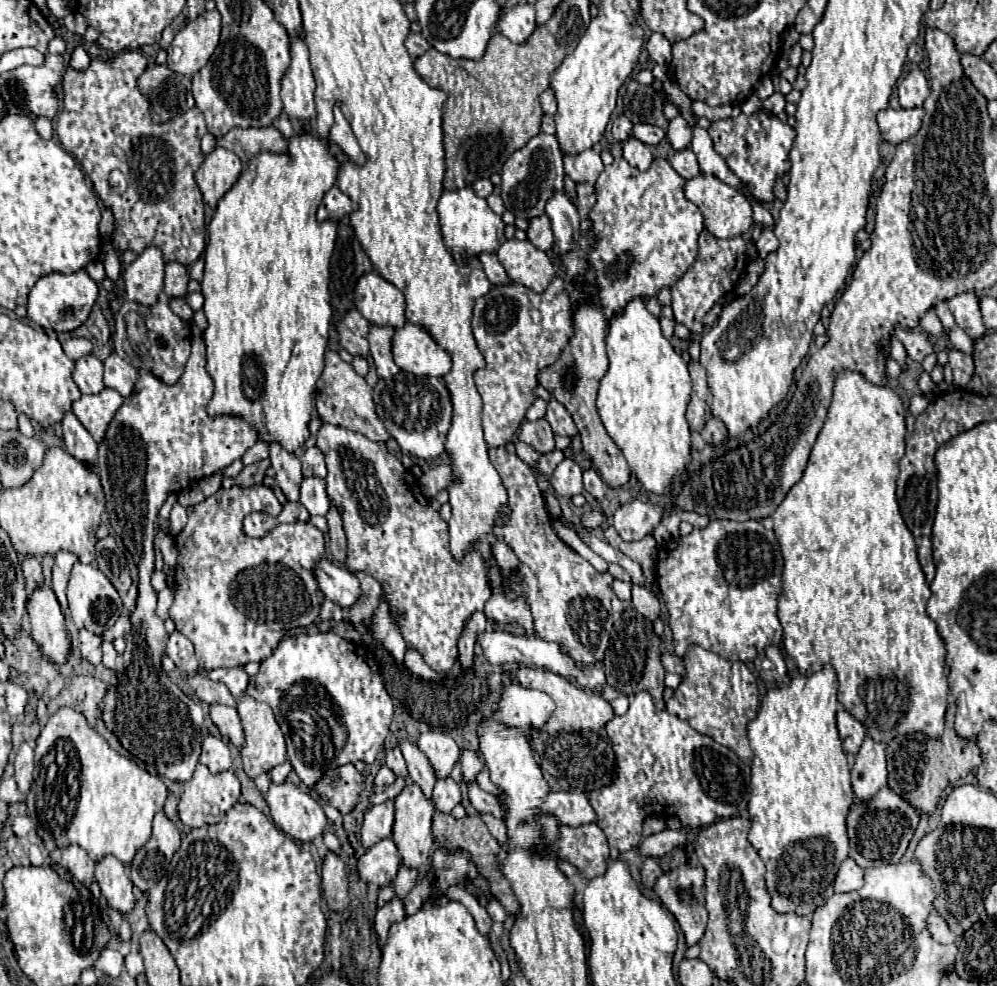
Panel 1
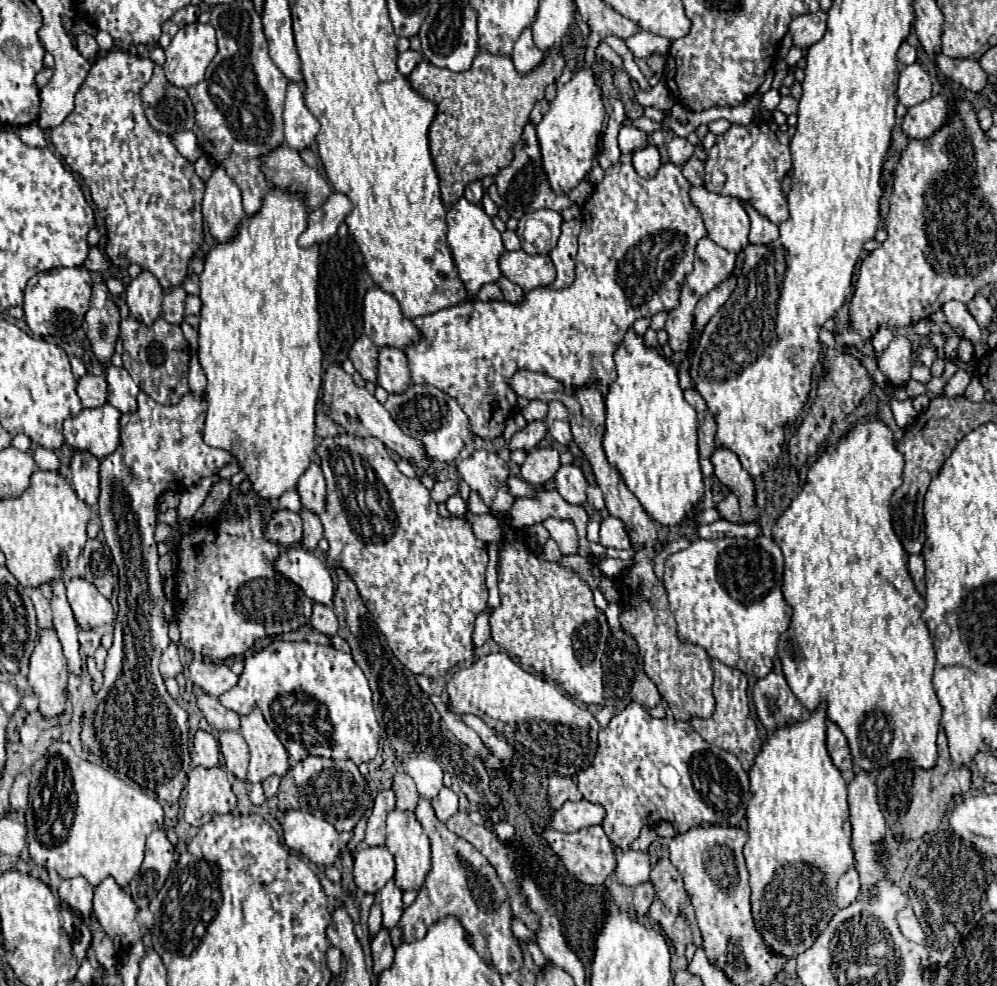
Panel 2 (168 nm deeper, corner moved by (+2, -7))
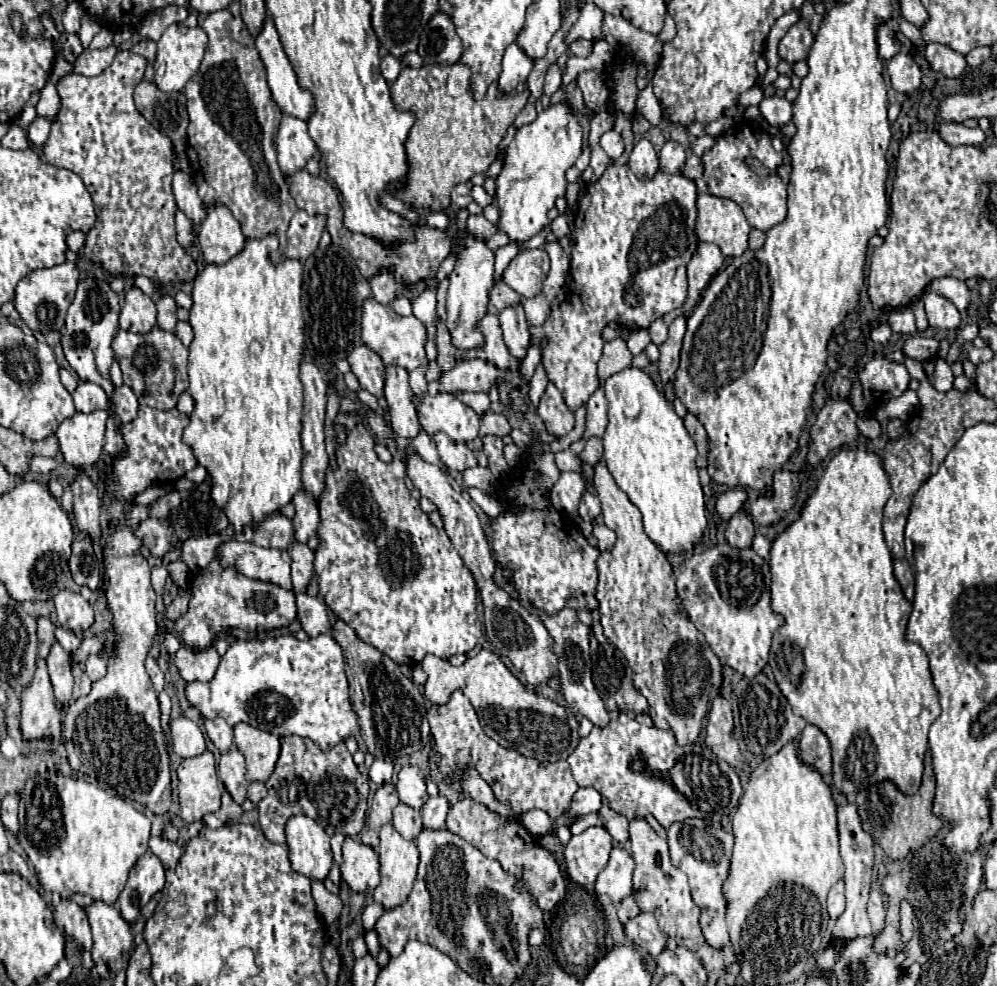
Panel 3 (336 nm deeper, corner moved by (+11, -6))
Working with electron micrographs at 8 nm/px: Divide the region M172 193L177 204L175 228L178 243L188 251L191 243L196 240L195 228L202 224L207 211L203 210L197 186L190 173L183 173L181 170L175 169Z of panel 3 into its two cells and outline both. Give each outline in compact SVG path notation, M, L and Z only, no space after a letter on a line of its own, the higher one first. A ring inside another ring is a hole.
M175 169L172 193L176 199L177 208L180 208L186 217L193 222L194 228L198 228L205 219L207 211L203 210L197 186L190 173L183 173L181 170Z
M177 208L175 212L175 228L178 243L188 251L191 248L191 243L196 240L196 232L193 222L186 217L180 208Z

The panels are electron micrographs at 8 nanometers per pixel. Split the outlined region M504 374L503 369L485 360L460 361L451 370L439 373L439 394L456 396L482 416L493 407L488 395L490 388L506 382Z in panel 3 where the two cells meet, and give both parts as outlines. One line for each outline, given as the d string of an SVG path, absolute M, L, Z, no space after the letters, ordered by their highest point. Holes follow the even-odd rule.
M485 360L460 361L449 371L439 373L439 394L451 392L484 392L493 385L501 385L505 381L505 372Z
M451 392L449 394L456 396L466 406L470 406L479 416L493 407L488 392Z

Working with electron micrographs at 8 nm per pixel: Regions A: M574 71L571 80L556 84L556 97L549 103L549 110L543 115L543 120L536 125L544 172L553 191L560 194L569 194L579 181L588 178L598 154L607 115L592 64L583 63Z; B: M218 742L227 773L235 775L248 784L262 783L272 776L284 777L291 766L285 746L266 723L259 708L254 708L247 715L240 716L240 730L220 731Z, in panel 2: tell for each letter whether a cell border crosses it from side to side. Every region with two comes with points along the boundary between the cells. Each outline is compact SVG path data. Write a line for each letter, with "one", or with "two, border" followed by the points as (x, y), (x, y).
A: one
B: two, border (240, 730), (240, 735), (249, 751), (245, 774), (246, 780)

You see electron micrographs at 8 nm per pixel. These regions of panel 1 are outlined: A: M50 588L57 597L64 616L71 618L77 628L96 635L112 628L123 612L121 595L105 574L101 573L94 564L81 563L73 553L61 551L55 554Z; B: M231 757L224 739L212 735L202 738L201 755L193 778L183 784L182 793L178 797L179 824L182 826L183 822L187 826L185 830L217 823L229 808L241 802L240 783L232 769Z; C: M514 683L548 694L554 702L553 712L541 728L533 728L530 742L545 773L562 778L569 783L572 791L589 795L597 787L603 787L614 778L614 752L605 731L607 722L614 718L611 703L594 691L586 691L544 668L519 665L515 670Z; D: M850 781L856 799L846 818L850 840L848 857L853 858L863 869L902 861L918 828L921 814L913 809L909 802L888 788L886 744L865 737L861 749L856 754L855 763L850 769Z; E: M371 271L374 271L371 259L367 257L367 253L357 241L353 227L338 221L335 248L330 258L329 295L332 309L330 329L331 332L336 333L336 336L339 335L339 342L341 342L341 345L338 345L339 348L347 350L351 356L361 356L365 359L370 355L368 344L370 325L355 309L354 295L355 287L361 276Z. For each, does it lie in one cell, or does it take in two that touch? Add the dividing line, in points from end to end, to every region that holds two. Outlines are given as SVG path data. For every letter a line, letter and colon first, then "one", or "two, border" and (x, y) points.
A: two, border (78, 561), (71, 567), (65, 588), (69, 616)
B: two, border (199, 763), (203, 763), (213, 773), (231, 769)
C: one
D: two, border (887, 787), (883, 786), (866, 802), (856, 799)
E: two, border (354, 309), (351, 309), (340, 319), (336, 332)

